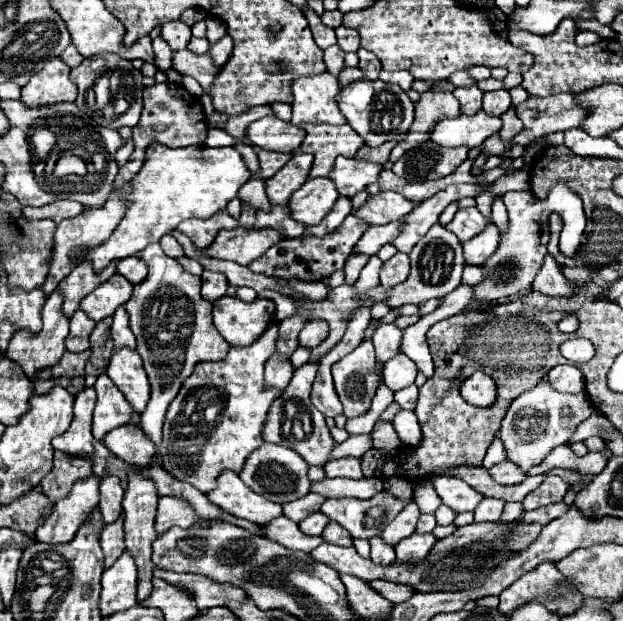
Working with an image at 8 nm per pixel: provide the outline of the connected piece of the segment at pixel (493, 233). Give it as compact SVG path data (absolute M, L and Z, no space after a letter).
M489 223L489 227L479 233L479 237L473 237L471 241L463 243L463 255L465 261L469 265L483 265L497 249L499 245L499 231L493 223Z

